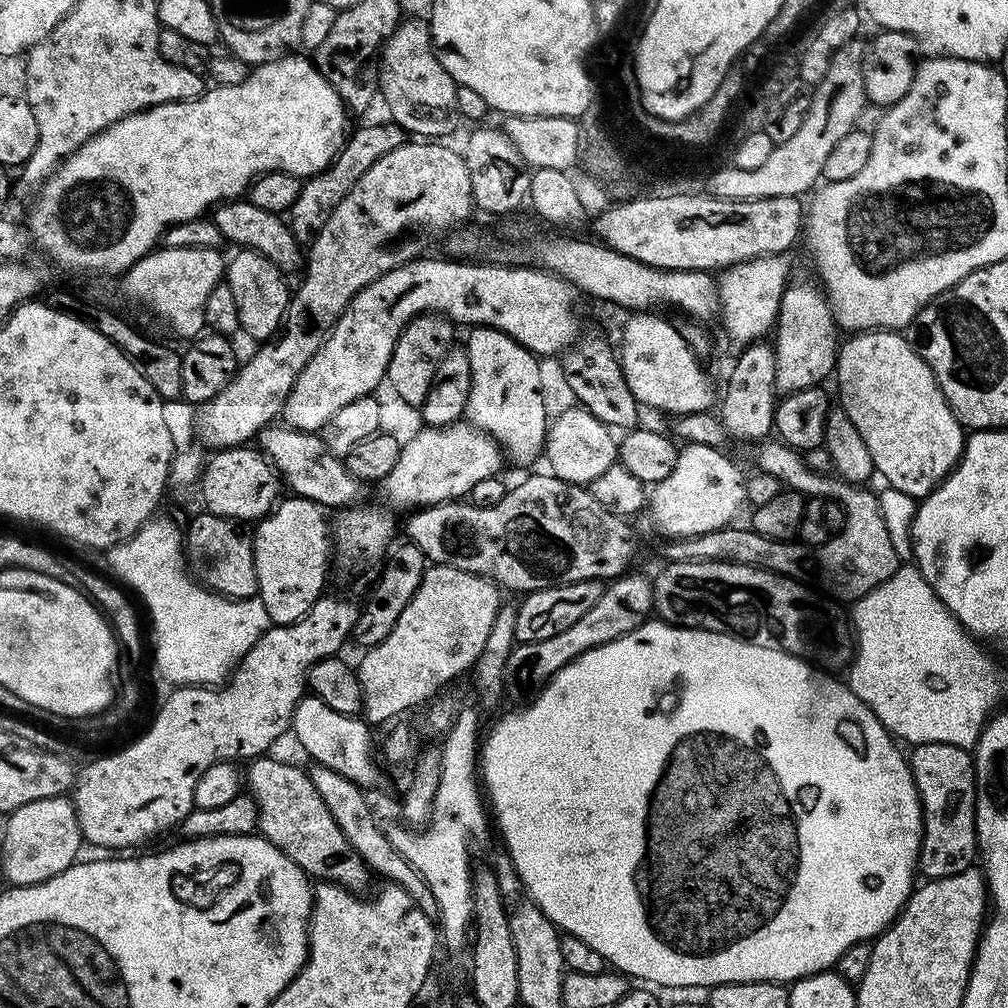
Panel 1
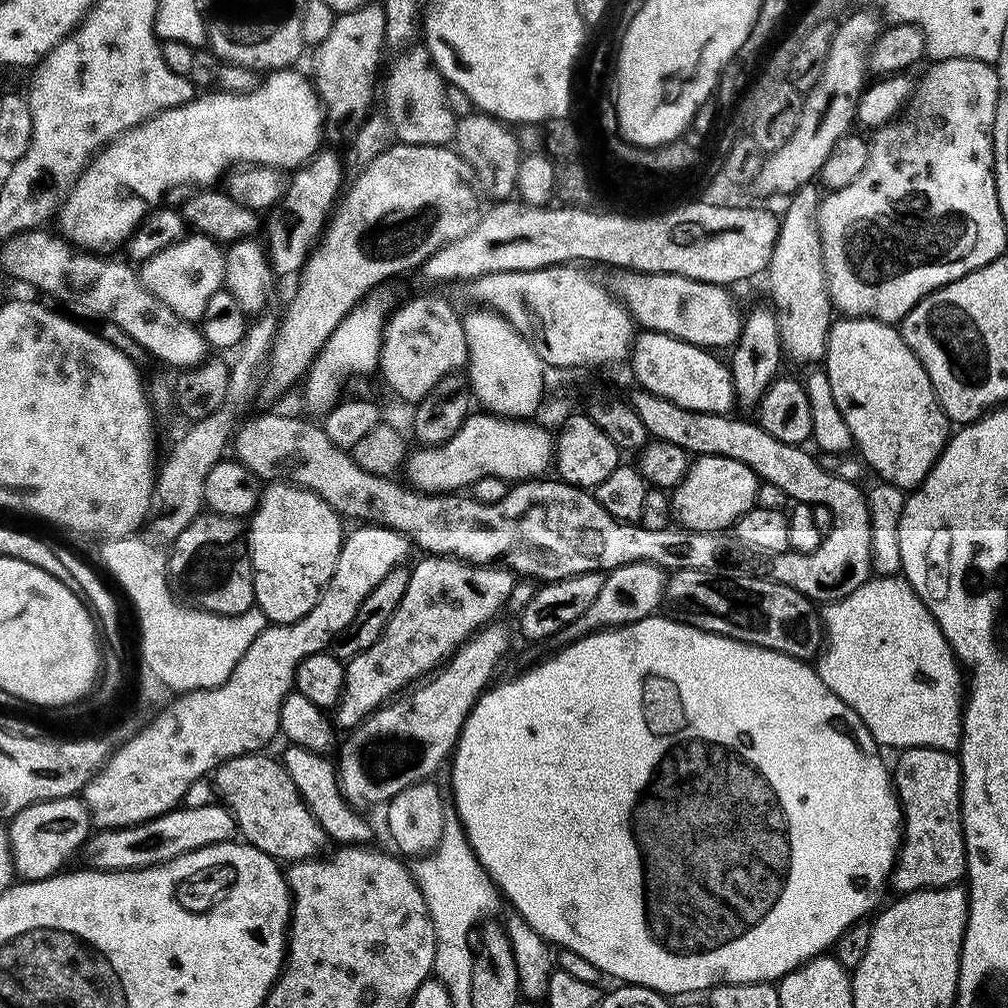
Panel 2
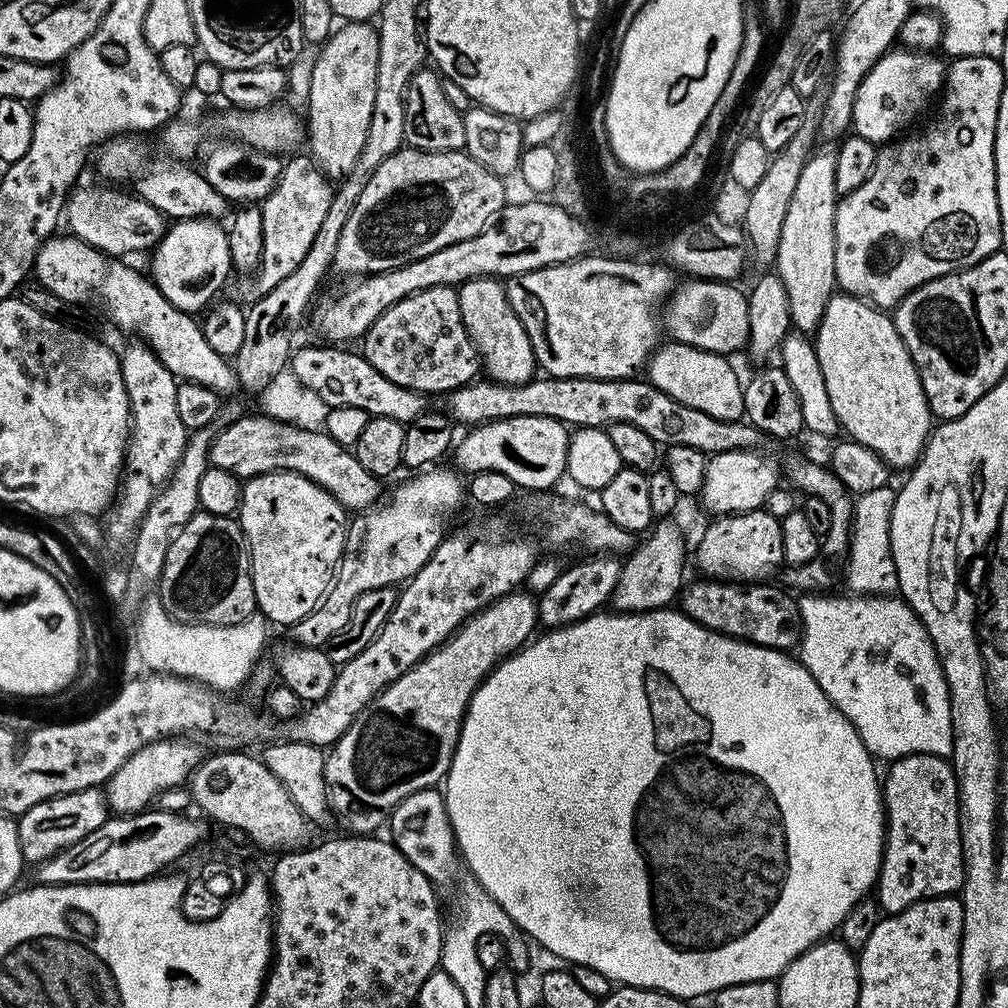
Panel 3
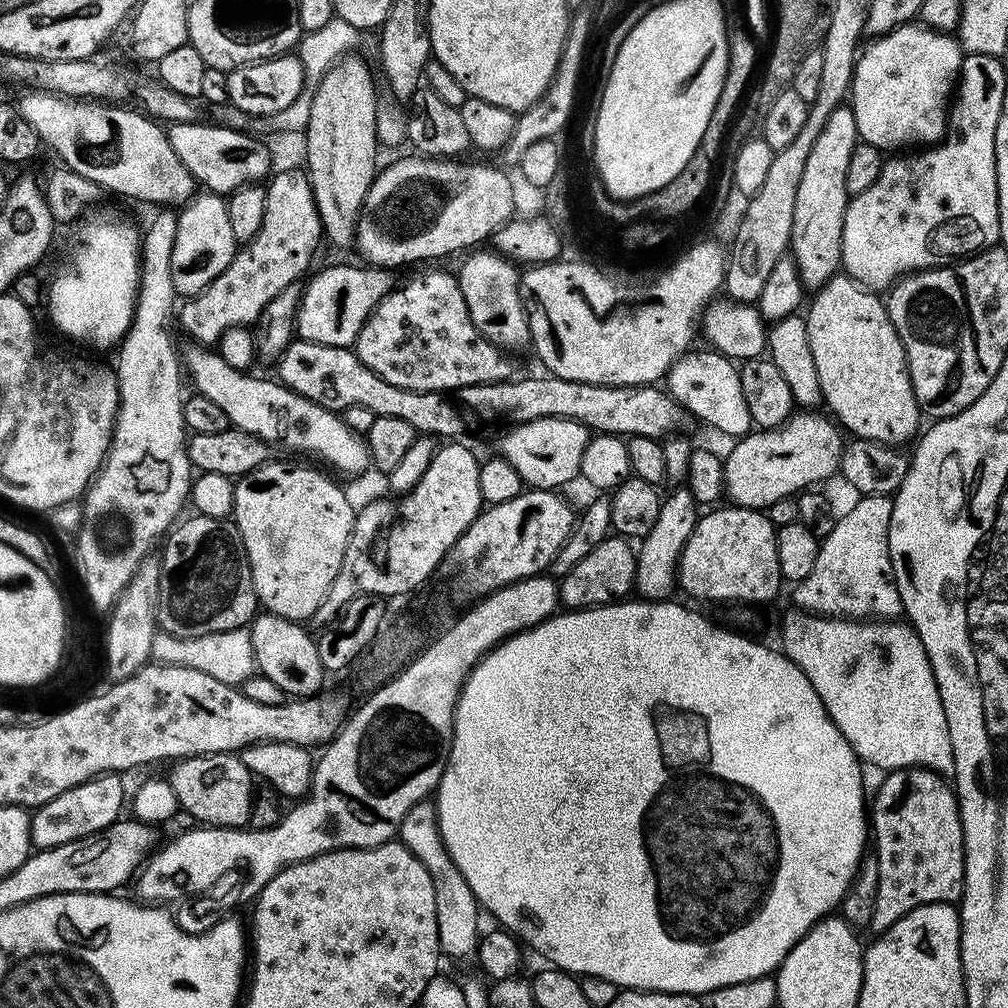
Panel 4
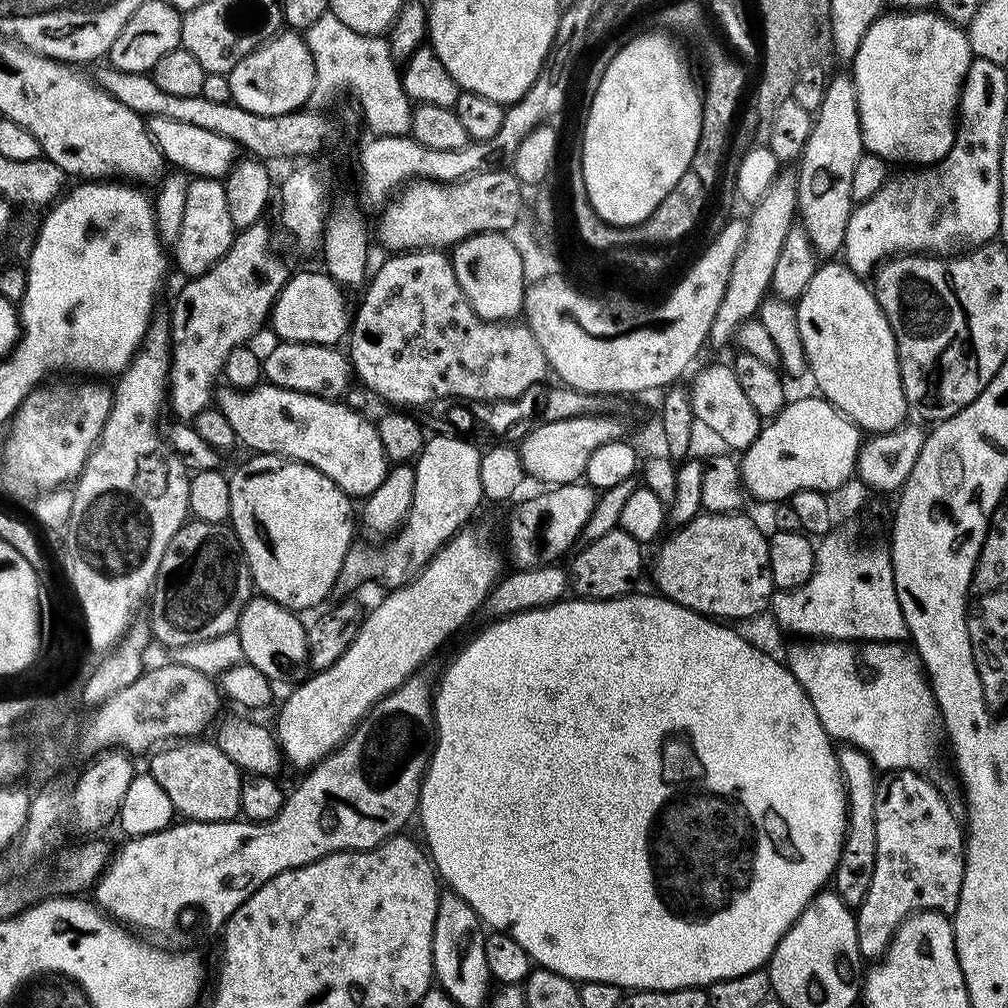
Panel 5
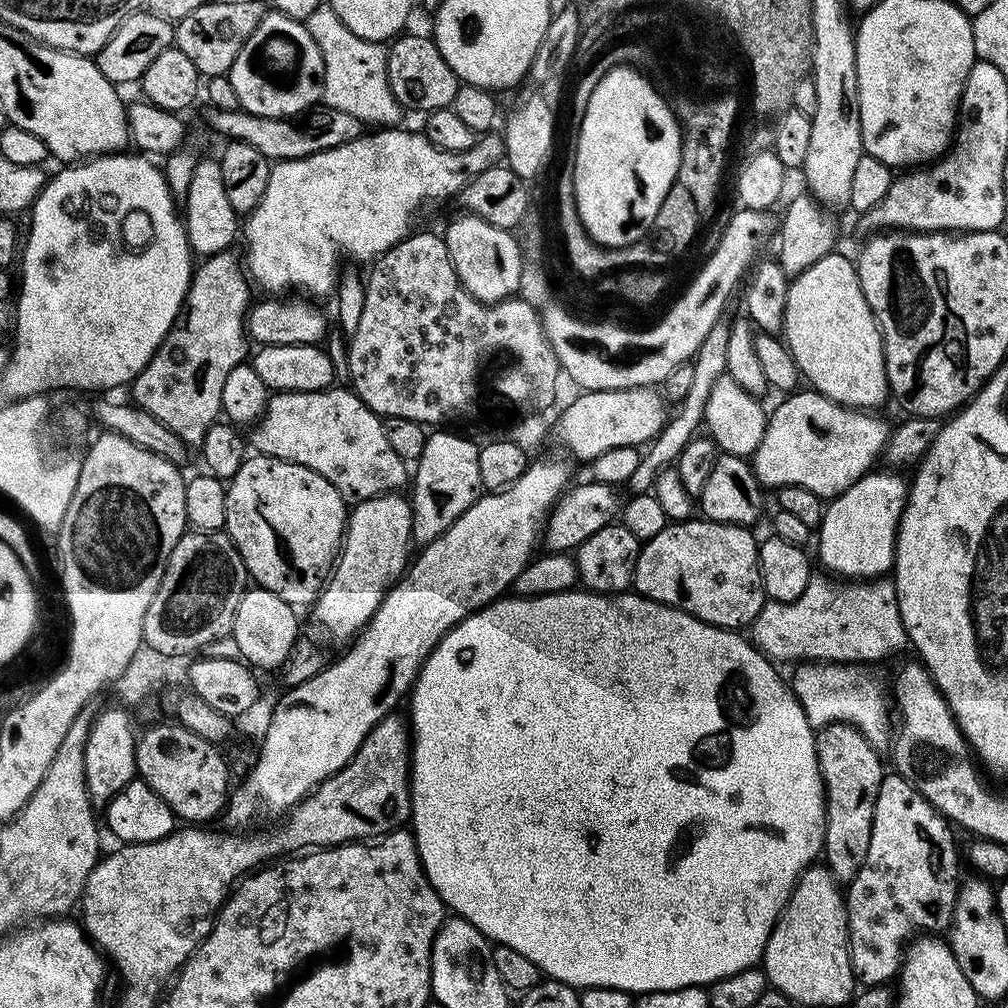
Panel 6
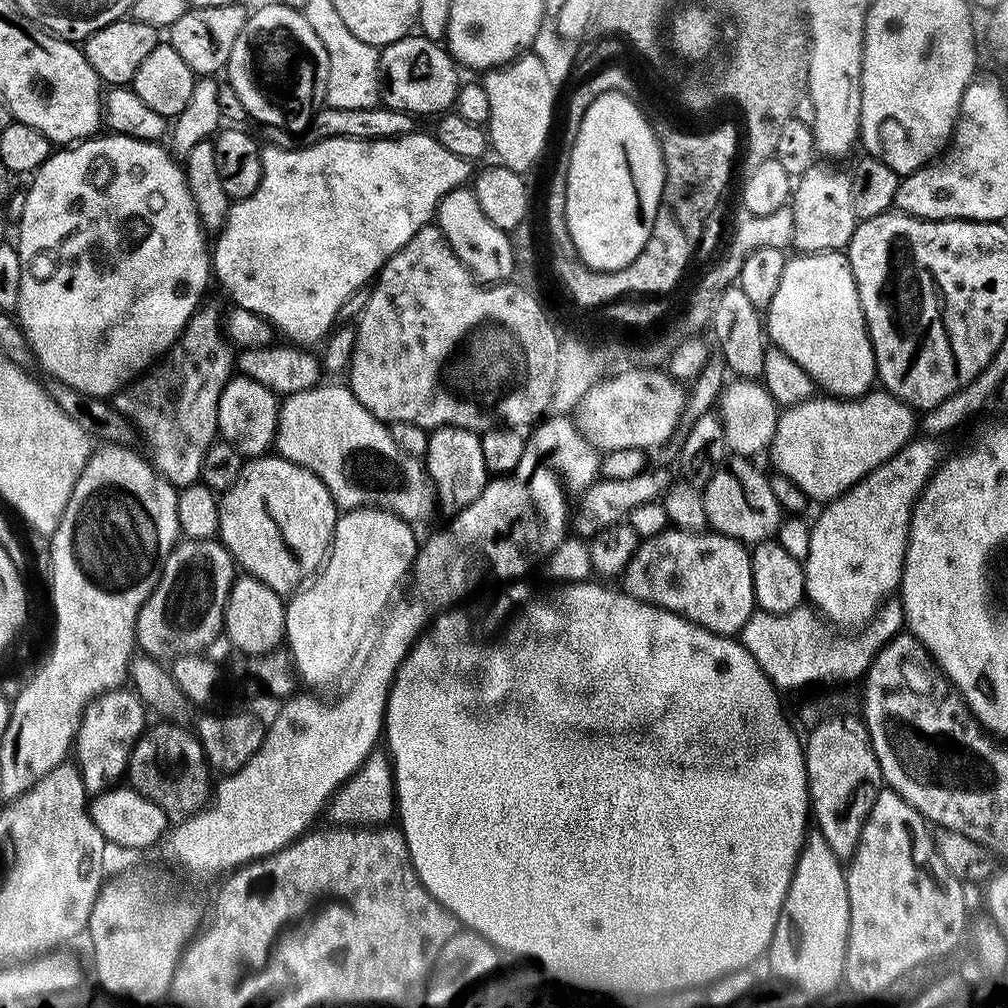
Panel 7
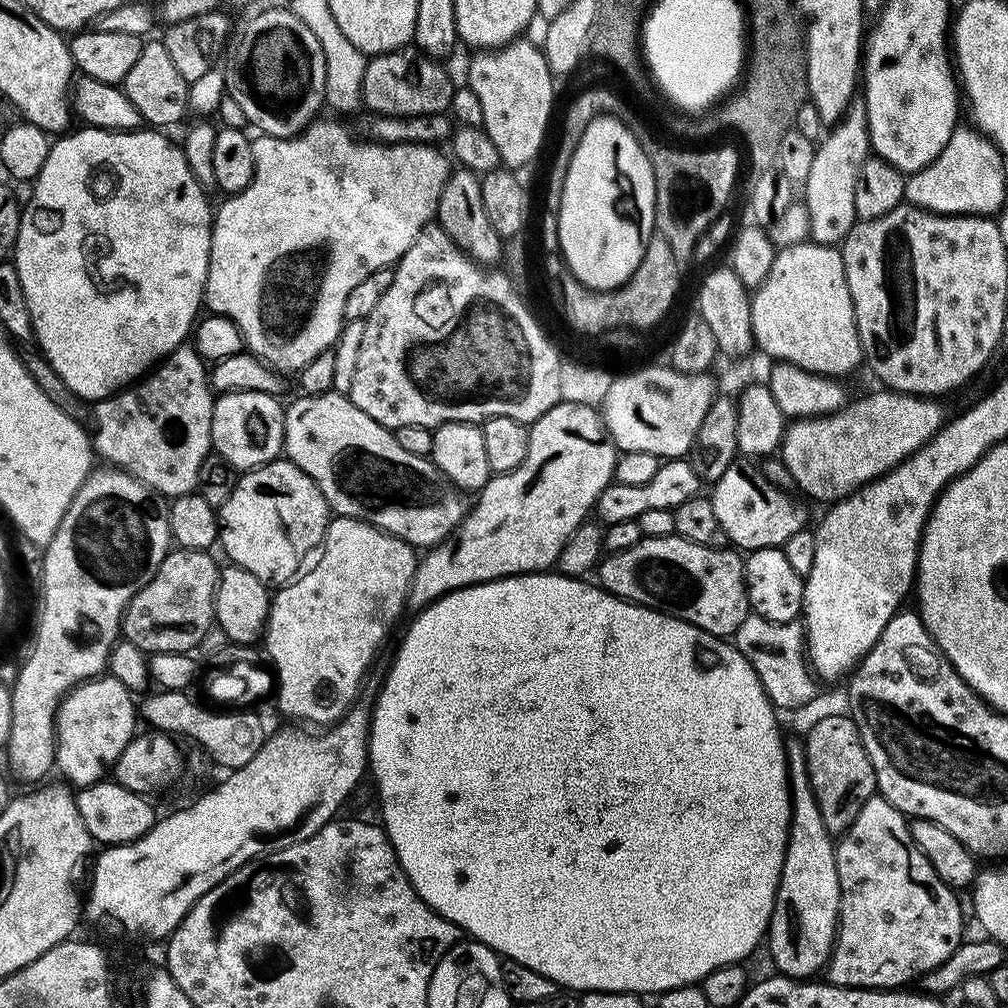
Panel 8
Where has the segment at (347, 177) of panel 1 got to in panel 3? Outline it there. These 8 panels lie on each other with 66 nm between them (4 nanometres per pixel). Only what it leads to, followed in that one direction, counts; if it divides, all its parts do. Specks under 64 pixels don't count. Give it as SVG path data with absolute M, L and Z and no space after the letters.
M307 155L304 156L296 156L285 163L278 186L274 186L274 190L259 205L262 214L262 258L254 273L256 281L252 284L257 297L264 296L301 266L330 209L333 181L310 162Z

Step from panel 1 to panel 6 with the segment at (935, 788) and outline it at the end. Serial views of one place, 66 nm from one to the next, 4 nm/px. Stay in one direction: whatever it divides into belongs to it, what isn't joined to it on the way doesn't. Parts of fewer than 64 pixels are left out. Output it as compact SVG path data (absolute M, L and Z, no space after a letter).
M899 774L885 775L881 782L881 789L878 790L877 801L874 804L873 814L873 830L870 832L870 848L869 854L866 855L865 864L861 868L861 872L854 881L847 887L846 903L848 906L848 946L852 950L852 969L856 975L857 981L864 986L887 985L892 976L895 977L899 973L902 957L906 951L906 945L913 938L921 934L940 934L951 925L952 915L956 912L956 897L958 889L961 887L960 880L960 860L962 864L962 856L956 853L956 840L952 837L953 829L950 827L949 821L945 820L932 803L924 797L909 780L905 780Z

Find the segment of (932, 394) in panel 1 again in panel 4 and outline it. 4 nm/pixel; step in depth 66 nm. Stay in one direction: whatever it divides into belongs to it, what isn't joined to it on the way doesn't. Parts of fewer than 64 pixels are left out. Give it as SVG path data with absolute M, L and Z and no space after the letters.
M847 274L833 276L813 296L816 297L812 305L811 300L807 305L806 321L810 351L814 356L814 365L817 366L823 403L828 403L827 411L836 412L835 419L845 429L848 427L853 437L904 446L912 435L915 437L921 431L922 413L914 398L904 347L890 322L885 301Z

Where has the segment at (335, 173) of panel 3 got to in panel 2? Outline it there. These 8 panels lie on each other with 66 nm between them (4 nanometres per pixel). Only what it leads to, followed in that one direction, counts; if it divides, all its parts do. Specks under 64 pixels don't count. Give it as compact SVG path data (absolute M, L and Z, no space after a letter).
M369 2L358 10L339 13L327 38L315 45L316 57L312 60L311 79L320 95L320 103L329 121L332 120L340 128L356 130L364 123L373 111L372 99L376 96L376 71L380 68L380 55L386 51L386 14L383 3Z

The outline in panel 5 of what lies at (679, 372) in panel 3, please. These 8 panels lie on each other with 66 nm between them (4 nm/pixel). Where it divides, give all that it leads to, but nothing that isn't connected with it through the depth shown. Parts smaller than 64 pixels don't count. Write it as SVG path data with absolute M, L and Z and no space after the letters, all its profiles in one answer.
M727 363L712 364L702 369L690 383L690 397L695 419L701 425L704 423L714 435L720 436L722 443L732 448L748 448L761 430L761 416L754 410L754 406L750 406L742 386L738 386L738 378L734 378L734 370Z

